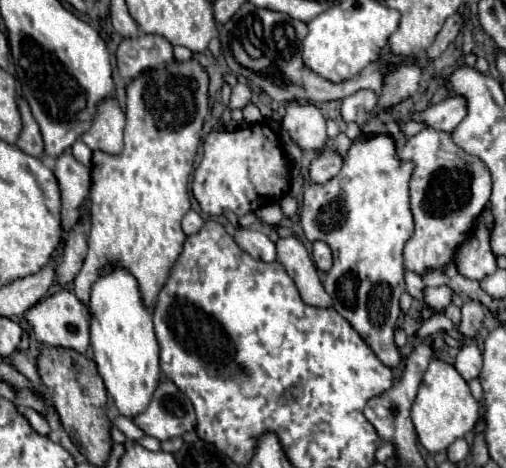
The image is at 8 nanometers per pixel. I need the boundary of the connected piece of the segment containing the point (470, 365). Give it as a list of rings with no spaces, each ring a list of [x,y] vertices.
[[[464,345],[458,353],[458,359],[456,359],[456,371],[466,379],[466,381],[472,381],[478,377],[480,369],[482,369],[482,353],[476,345]]]

